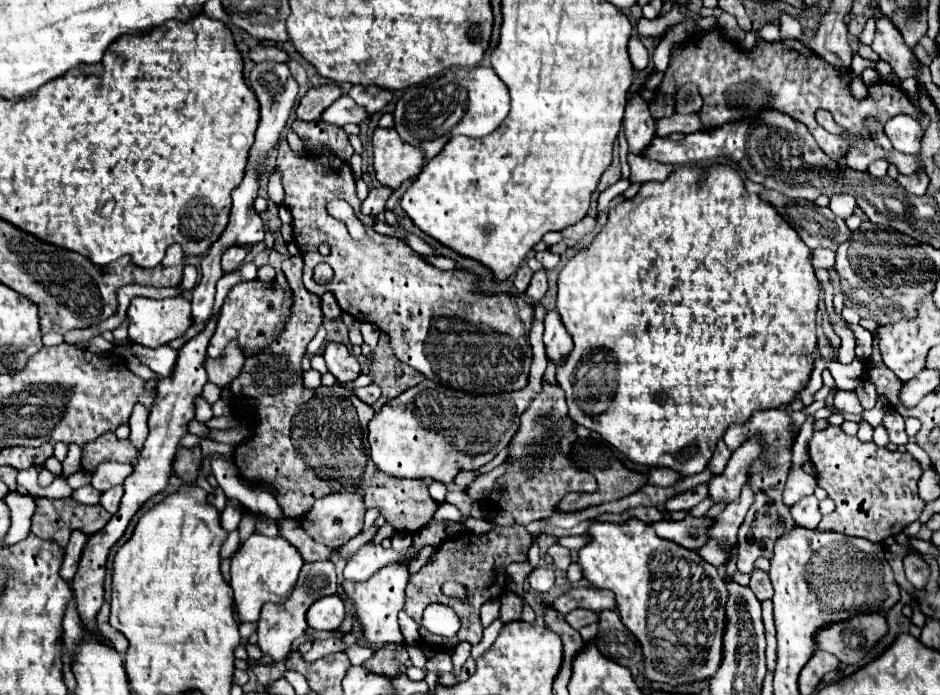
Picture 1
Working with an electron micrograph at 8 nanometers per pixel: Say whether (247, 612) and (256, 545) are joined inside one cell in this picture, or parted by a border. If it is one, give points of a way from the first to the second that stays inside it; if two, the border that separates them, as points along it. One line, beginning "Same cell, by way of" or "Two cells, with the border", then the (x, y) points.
Same cell, by way of (250, 579)

